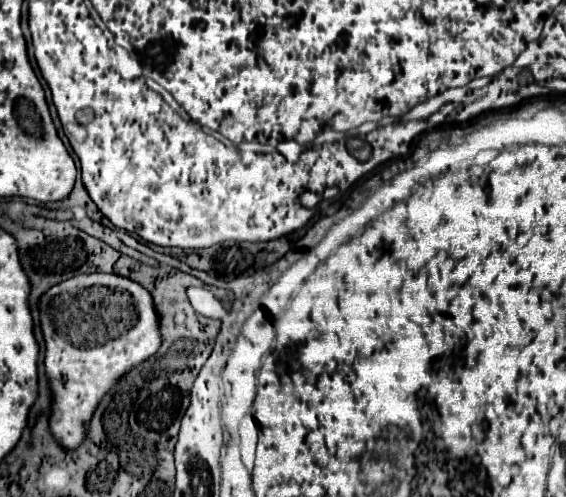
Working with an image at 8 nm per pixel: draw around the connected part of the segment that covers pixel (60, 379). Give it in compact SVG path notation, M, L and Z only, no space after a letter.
M86 274L66 280L50 288L40 300L42 334L46 338L46 374L54 390L54 408L50 428L66 450L74 450L82 442L86 424L92 418L102 396L116 386L118 378L128 374L130 368L150 358L160 348L158 316L154 312L152 296L140 284L116 274Z

